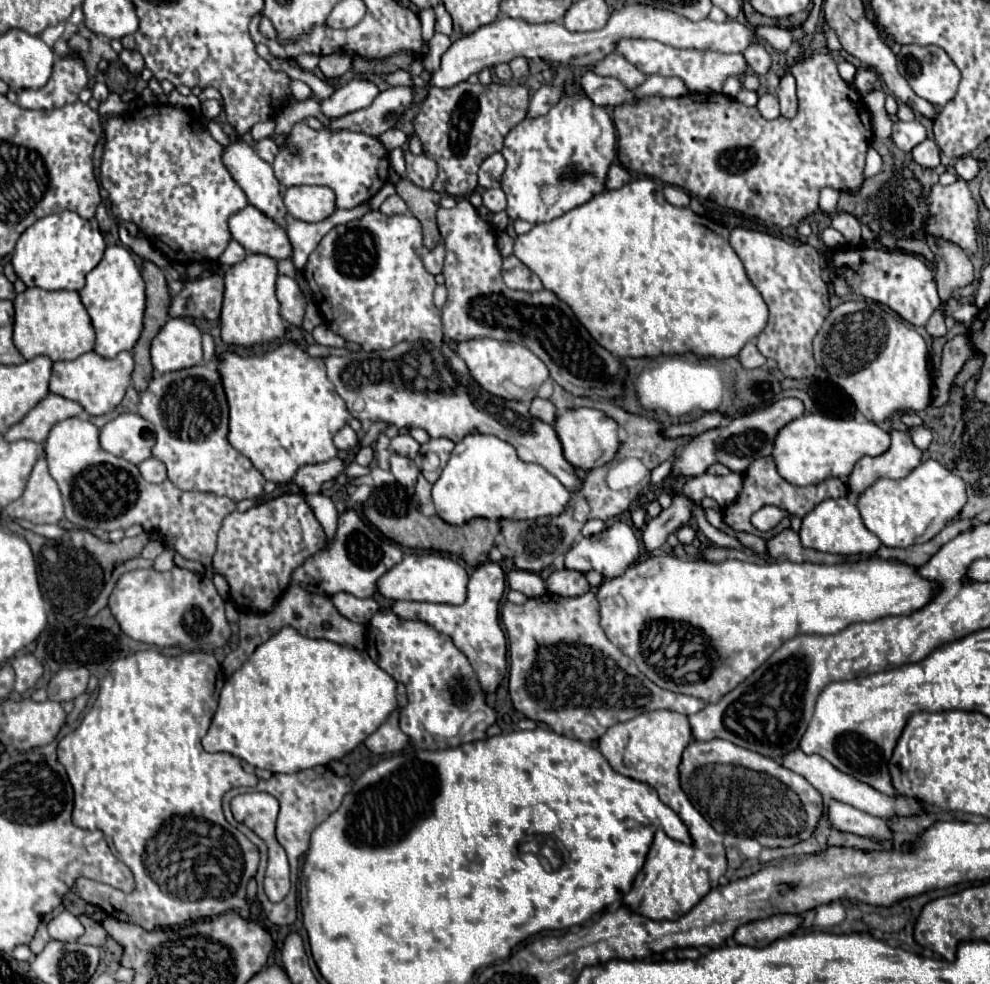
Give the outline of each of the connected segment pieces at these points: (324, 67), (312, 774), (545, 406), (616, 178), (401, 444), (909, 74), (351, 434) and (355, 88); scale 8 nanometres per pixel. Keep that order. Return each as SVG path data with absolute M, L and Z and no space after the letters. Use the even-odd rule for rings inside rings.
M347 53L321 57L321 63L319 63L319 69L327 79L339 79L345 71L349 71L349 67L351 67L351 55Z
M313 767L293 775L273 775L269 781L259 781L255 791L265 791L279 799L281 811L277 819L277 839L287 851L293 877L297 877L299 857L309 849L309 833L317 827L317 819L327 819L351 789L349 777L337 777L329 767Z
M535 397L531 403L529 403L529 413L545 423L553 423L555 421L555 405L547 399L541 399L541 397Z
M611 165L611 167L609 167L609 173L607 173L605 187L607 187L607 189L619 189L619 187L625 185L629 179L631 179L631 175L629 175L627 169L623 169L621 165Z
M397 435L395 439L391 439L391 445L389 445L389 449L391 449L393 453L405 455L405 457L409 457L409 459L413 459L413 457L417 455L419 447L421 447L421 445L419 445L411 435Z
M903 45L899 55L897 55L897 67L899 67L899 73L911 85L911 89L919 97L927 99L935 107L943 107L957 93L957 85L959 85L961 73L955 67L955 63L949 59L949 55L941 47L937 47L937 45L927 45L927 47Z
M345 425L343 429L339 429L335 433L333 443L335 443L337 449L351 449L351 447L357 445L357 435L355 435L355 431L349 425Z
M353 79L347 85L335 89L331 97L323 99L321 101L321 111L329 119L343 117L351 111L359 111L363 107L369 107L373 103L375 95L379 95L379 89L371 81Z

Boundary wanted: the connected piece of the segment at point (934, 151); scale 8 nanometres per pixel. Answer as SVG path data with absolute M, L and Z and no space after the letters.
M925 139L923 143L919 143L913 151L913 161L919 163L923 169L935 169L939 165L939 147L933 139Z

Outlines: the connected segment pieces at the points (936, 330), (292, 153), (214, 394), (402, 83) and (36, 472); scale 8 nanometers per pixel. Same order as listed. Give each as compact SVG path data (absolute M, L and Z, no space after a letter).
M935 311L935 313L931 315L931 319L927 321L925 329L933 338L945 336L947 334L947 327L945 325L943 313L941 313L941 311Z
M305 121L293 125L293 129L285 135L283 147L281 147L279 155L275 157L275 163L272 166L275 169L277 179L285 187L293 187L293 185L325 185L325 187L331 187L335 197L337 197L335 203L339 209L353 209L361 203L367 203L387 183L387 177L389 177L387 151L377 137L355 133L355 131L337 131L337 133L315 131Z
M195 365L167 375L155 375L141 393L137 413L155 425L157 443L153 457L165 463L169 481L179 489L211 491L233 501L253 499L263 493L263 475L227 441L229 411L215 367Z
M401 69L395 71L395 73L391 73L391 75L387 75L387 83L391 87L413 87L411 75L407 71L401 71Z
M41 455L27 481L23 495L5 507L9 517L23 517L35 525L59 523L63 519L63 501L57 483L47 471L45 457Z

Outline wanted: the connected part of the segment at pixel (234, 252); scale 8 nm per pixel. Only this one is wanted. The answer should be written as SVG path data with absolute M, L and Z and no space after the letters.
M229 241L227 249L225 249L223 255L219 257L219 261L221 261L223 265L235 265L235 263L239 263L239 259L243 259L243 255L245 255L245 249L243 249L237 241Z

